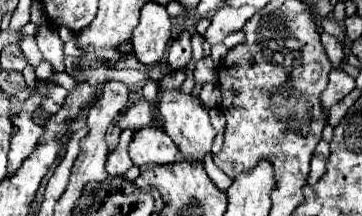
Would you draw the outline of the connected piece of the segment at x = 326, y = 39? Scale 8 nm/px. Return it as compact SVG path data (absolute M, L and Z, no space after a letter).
M327 32L321 34L321 42L323 42L323 48L325 48L325 52L327 52L331 64L333 64L333 66L339 66L341 60L343 60L343 56L345 56L341 42L339 42L335 36L327 34Z

